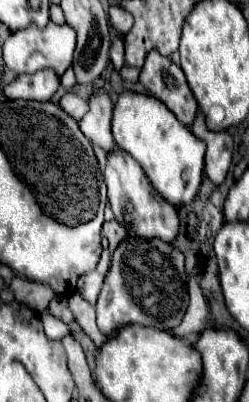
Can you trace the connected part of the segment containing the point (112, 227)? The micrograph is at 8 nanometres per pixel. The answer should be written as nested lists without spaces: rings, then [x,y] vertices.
[[[110,220],[110,222],[104,222],[102,234],[108,238],[110,250],[114,250],[120,244],[120,240],[126,236],[126,228],[122,224],[118,224],[116,220]]]

